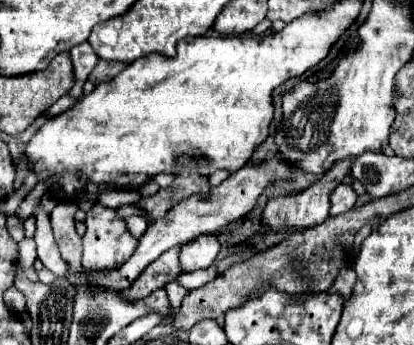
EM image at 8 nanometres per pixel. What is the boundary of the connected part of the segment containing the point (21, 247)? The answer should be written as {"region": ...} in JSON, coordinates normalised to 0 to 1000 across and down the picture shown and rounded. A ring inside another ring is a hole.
{"region":[[[58,690],[53,701],[43,701],[43,748],[39,765],[53,777],[72,777],[87,754],[87,707],[77,690]]]}

